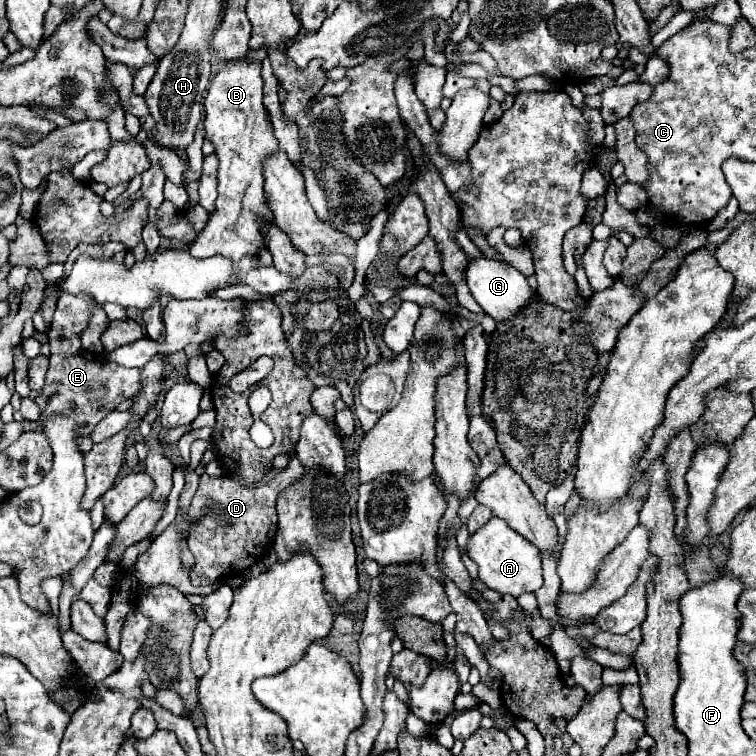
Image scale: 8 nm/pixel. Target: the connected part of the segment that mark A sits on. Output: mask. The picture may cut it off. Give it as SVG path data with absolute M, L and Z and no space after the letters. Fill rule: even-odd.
M492 518L478 532L468 538L468 556L478 564L478 578L500 594L512 594L518 598L524 592L536 592L542 586L542 558L538 548L526 542L518 532L506 526L504 520Z

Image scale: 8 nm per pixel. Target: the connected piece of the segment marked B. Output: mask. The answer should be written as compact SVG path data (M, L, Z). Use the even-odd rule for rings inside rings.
M242 60L228 62L210 82L204 98L204 128L206 138L214 144L214 154L218 156L218 198L208 224L190 246L194 258L210 258L216 254L226 258L258 258L258 252L266 248L262 226L272 224L274 214L264 196L262 160L278 150L278 140L262 104L262 86L260 62L246 64Z

